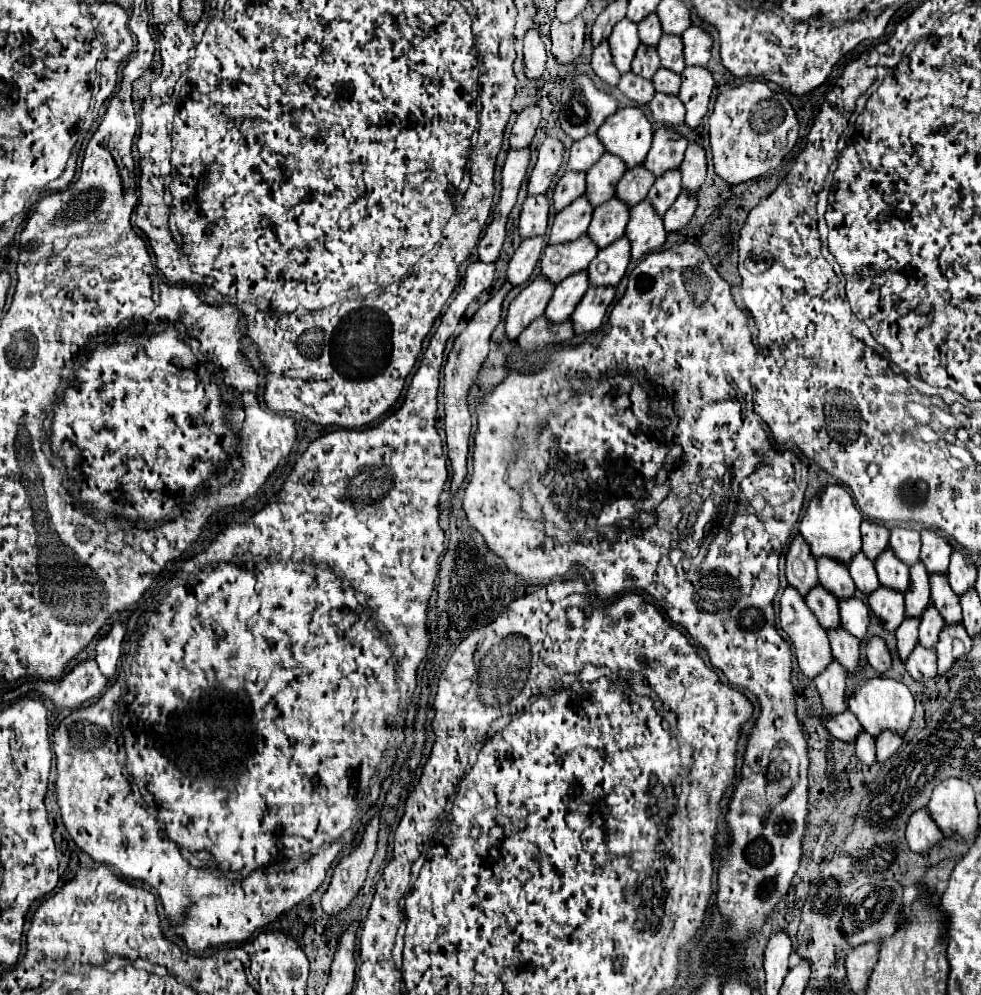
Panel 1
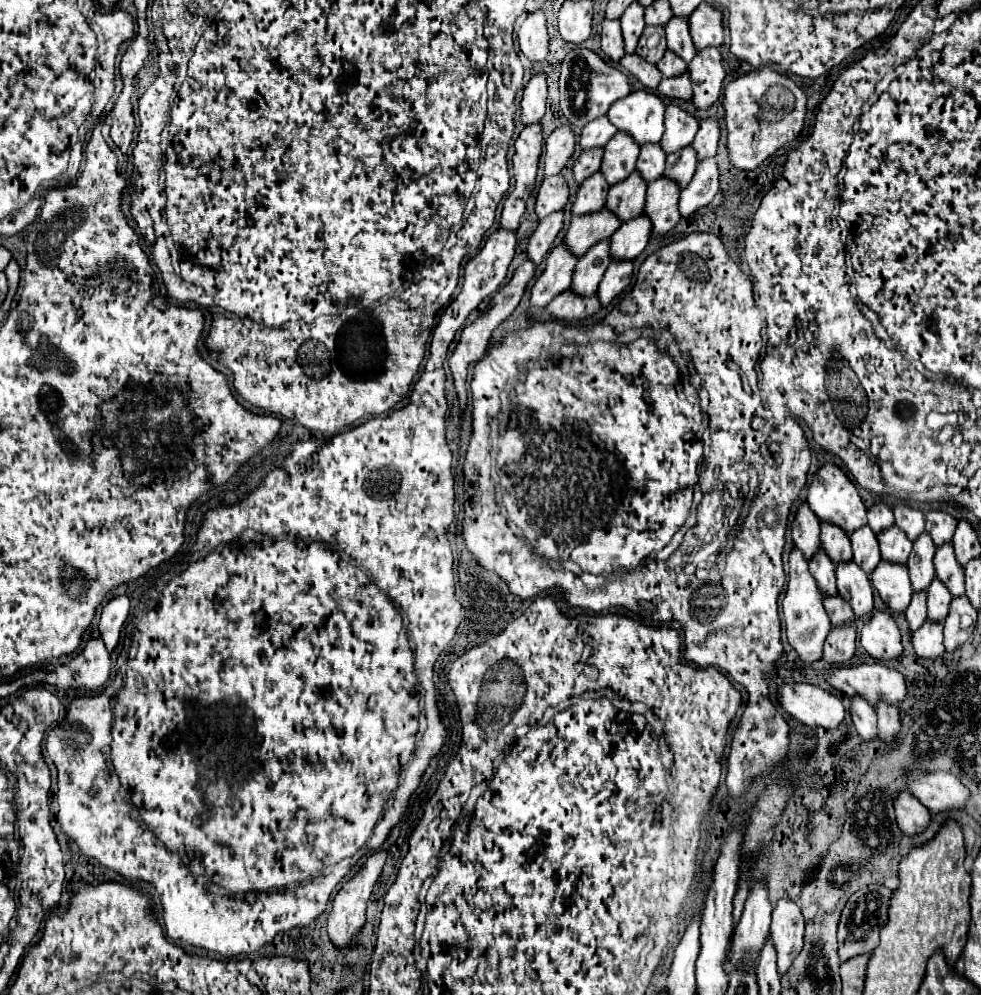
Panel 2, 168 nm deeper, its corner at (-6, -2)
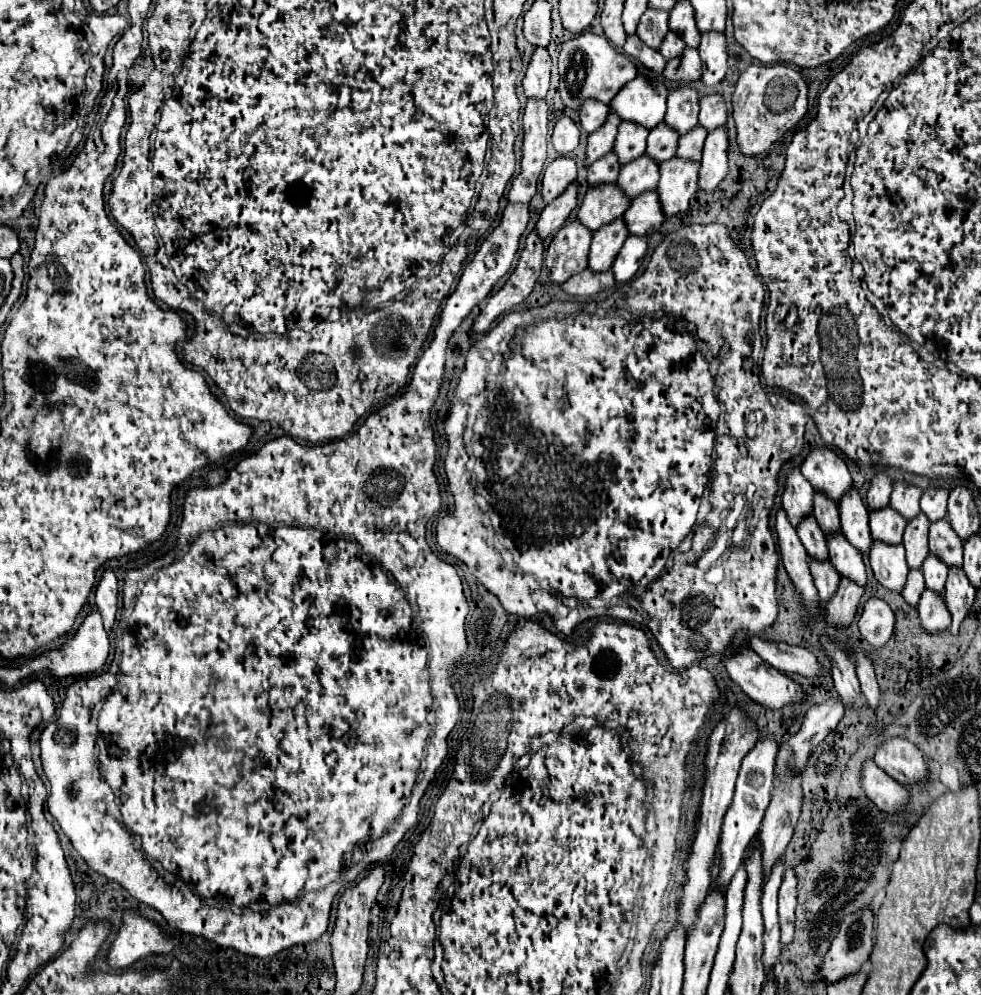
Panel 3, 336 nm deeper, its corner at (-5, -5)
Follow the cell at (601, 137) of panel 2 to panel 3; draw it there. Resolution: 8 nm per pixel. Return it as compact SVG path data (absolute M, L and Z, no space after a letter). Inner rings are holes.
M585 102L585 106L581 106L581 112L579 112L581 126L589 134L599 130L607 120L607 112L609 112L609 106L605 106L603 102Z

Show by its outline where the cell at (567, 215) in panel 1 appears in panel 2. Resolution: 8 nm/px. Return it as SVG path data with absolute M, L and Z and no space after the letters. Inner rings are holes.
M596 173L590 179L586 179L576 195L576 201L572 203L572 217L582 217L582 215L590 215L594 211L600 211L606 203L606 195L608 195L608 185L606 179Z

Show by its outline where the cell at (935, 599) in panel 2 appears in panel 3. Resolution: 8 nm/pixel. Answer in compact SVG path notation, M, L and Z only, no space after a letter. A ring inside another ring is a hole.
M927 554L923 566L923 576L925 576L925 584L935 590L935 592L943 592L945 588L945 580L947 580L947 566L945 562L941 562L941 558L937 558L935 554Z

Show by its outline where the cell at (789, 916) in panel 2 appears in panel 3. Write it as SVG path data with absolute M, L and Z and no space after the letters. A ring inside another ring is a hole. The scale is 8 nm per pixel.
M785 868L785 876L779 888L779 922L781 922L781 942L787 946L793 940L795 926L795 906L797 906L797 878L793 868Z

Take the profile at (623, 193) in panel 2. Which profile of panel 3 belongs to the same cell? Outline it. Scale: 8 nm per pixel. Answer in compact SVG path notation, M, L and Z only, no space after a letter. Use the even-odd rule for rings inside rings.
M643 154L641 158L635 158L635 162L621 166L617 184L629 196L637 196L645 190L653 190L657 186L657 178L659 178L659 162L653 162L653 158Z

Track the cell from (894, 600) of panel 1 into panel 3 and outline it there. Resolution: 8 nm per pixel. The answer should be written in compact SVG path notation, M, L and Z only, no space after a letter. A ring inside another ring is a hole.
M873 542L871 550L871 570L875 578L889 590L901 592L907 580L907 562L903 546L889 546L885 542Z

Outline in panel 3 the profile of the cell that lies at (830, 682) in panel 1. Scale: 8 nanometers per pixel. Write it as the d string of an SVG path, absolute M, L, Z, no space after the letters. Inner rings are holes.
M841 578L837 586L837 594L833 594L831 602L827 602L827 620L831 624L839 624L847 628L857 612L857 604L863 592L865 588L857 586L857 582L849 582L849 578Z

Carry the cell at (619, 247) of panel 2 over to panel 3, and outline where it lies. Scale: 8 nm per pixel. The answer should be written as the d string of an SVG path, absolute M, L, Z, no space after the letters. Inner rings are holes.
M645 190L641 196L633 198L629 210L623 214L627 228L637 236L651 236L663 224L665 214L661 214L661 202L657 190Z

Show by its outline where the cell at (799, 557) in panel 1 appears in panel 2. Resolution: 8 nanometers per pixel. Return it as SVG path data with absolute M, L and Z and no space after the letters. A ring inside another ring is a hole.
M808 503L800 505L798 509L798 515L792 523L792 539L794 539L794 547L802 551L806 561L812 559L816 551L822 547L820 545L820 523L816 515L810 511Z

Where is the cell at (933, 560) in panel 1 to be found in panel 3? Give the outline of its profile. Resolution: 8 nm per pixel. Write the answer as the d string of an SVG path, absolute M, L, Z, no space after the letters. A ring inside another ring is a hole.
M927 488L927 490L923 490L921 512L925 512L931 522L945 518L945 514L947 514L947 496L949 496L949 490L945 490L945 488Z

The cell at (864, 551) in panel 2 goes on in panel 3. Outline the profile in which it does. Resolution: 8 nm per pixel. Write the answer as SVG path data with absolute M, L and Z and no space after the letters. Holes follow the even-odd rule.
M853 486L853 490L841 498L839 514L841 514L841 530L849 538L849 542L859 548L861 552L869 552L869 546L873 544L871 532L869 532L869 510L863 504L859 490Z

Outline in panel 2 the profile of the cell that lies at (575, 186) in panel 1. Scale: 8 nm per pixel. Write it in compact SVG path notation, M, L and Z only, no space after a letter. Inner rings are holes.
M594 149L594 151L584 151L576 163L574 163L574 179L576 183L584 183L590 175L594 175L600 169L602 163L602 149Z

